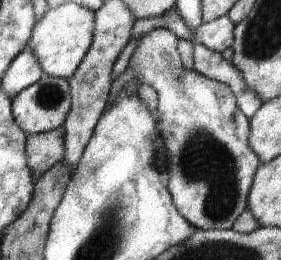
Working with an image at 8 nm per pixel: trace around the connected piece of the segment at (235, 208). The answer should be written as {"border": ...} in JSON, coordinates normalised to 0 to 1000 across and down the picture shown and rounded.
{"border":[[[584,108],[534,115],[505,138],[505,150],[491,158],[491,181],[477,188],[463,219],[456,265],[427,296],[395,312],[377,423],[470,304],[484,304],[495,323],[541,335],[562,369],[555,465],[573,562],[591,588],[591,658],[580,665],[594,677],[591,708],[619,796],[676,865],[705,885],[826,881],[833,850],[875,812],[883,735],[897,719],[904,673],[925,638],[925,612],[883,565],[886,458],[847,412],[836,365],[811,327],[740,304],[698,269],[665,265],[648,250],[630,188],[633,154],[612,119]]]}

